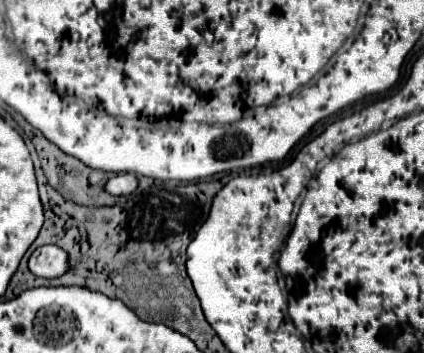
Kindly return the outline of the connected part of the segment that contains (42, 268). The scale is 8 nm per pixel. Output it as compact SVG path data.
M41 245L31 253L29 269L37 277L59 277L67 271L67 253L57 245Z

